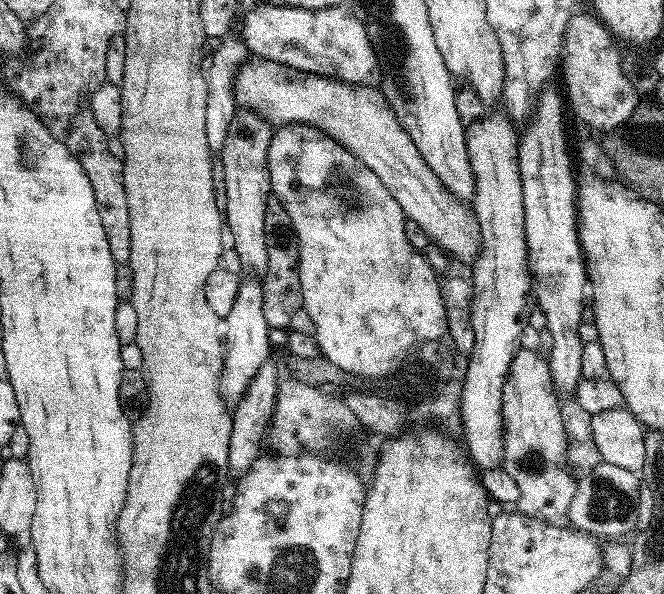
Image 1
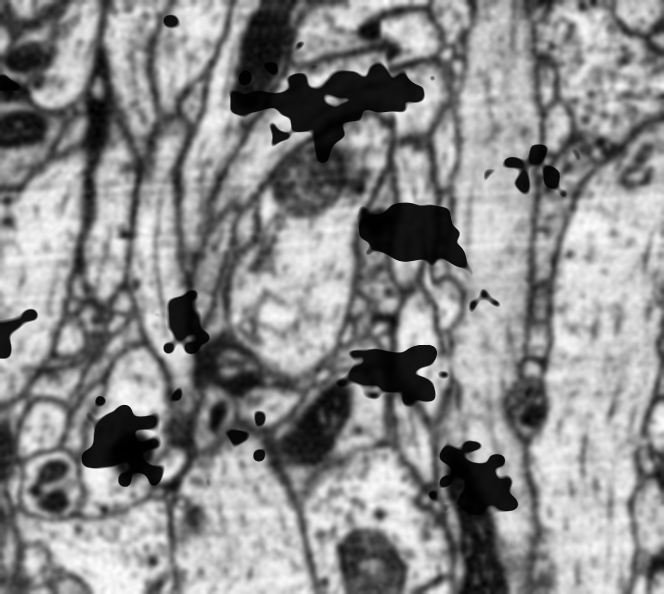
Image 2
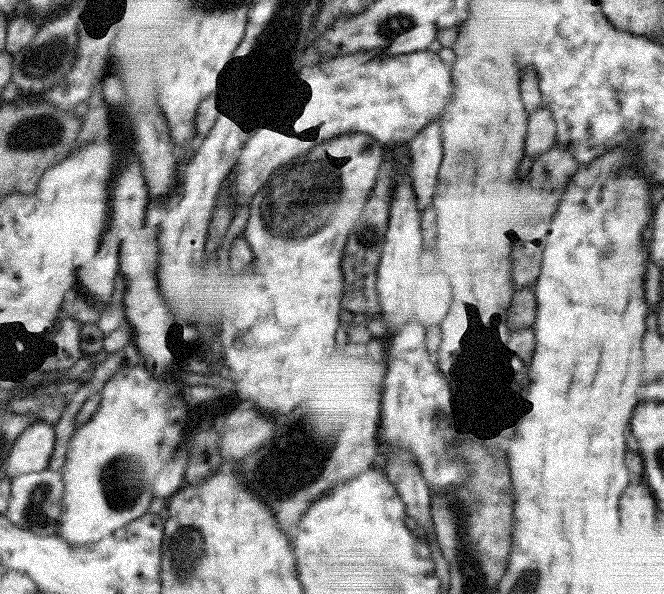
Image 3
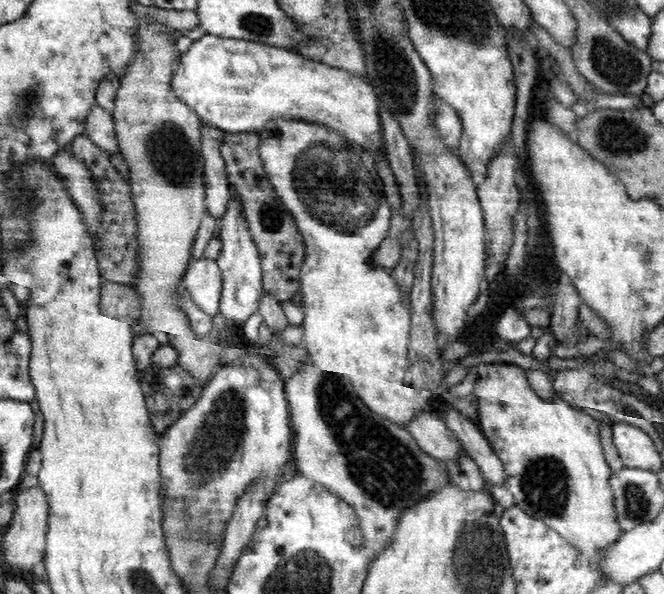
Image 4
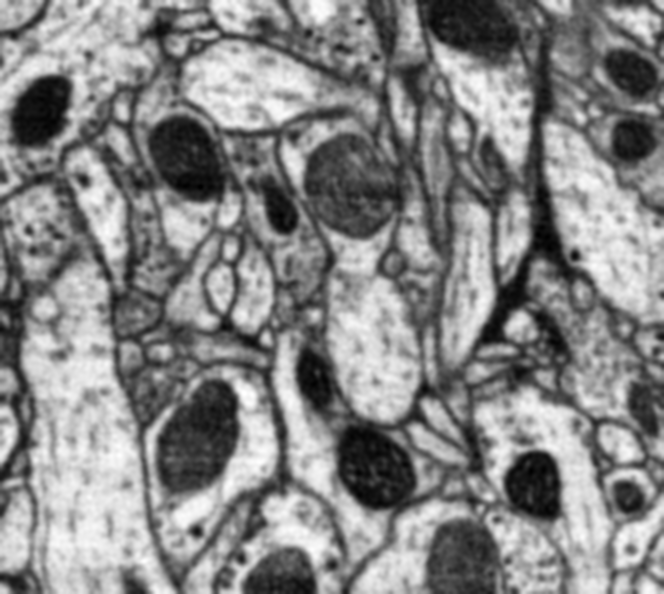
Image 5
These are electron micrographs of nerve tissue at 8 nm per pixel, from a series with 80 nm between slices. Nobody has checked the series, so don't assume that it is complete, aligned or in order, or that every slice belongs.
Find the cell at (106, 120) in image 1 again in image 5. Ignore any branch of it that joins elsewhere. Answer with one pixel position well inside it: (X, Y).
(119, 140)

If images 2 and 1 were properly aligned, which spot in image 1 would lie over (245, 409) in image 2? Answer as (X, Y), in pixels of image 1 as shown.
(416, 421)

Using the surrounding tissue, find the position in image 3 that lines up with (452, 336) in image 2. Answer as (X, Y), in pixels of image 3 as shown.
(439, 332)

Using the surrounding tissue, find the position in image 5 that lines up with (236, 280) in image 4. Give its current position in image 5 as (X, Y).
(251, 284)

